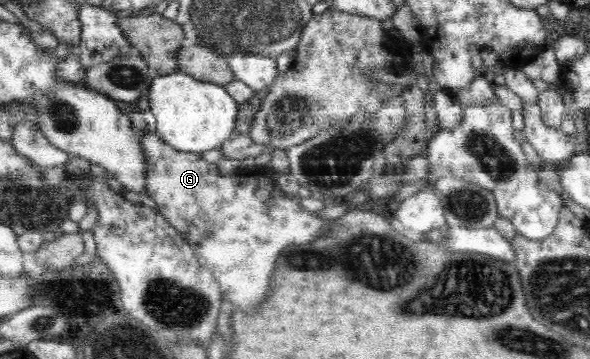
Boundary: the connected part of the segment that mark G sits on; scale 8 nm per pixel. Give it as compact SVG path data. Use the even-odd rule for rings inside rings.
M149 88L148 93L144 93L137 101L140 103L140 110L144 111L143 117L147 127L140 140L146 162L144 194L154 200L165 220L180 231L184 239L188 239L196 258L203 266L210 268L215 281L222 288L223 295L230 297L232 306L246 314L255 312L270 291L268 279L283 249L316 239L326 229L326 221L312 217L310 211L302 209L296 201L290 201L286 193L278 189L276 183L270 183L262 175L248 175L238 169L238 175L234 177L221 176L216 163L206 162L200 153L183 152L162 142L156 134L155 117L149 105Z

